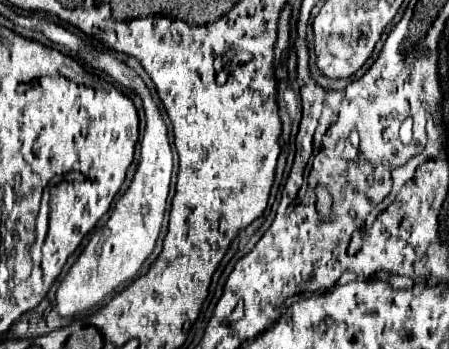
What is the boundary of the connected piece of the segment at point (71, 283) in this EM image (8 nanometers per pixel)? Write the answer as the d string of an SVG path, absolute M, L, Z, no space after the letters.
M84 51L84 59L94 69L108 73L116 83L130 87L134 93L138 93L142 97L144 111L146 111L146 131L140 141L140 165L136 169L132 185L118 199L106 227L98 229L92 235L92 239L80 253L78 261L70 267L66 277L60 281L60 287L56 291L56 311L62 317L74 317L78 313L92 309L108 293L112 293L118 285L136 277L142 263L154 251L156 239L160 235L164 211L166 211L170 175L172 175L172 149L170 149L170 139L168 139L168 127L158 111L156 101L152 99L150 89L142 81L142 77L138 77L138 73L134 69L130 69L128 65L124 65L122 61L118 61L116 57L112 57L108 53Z

